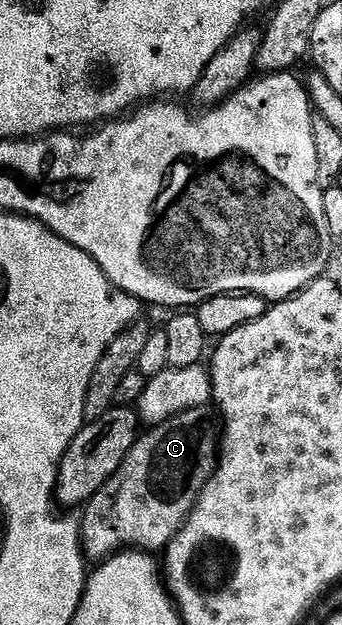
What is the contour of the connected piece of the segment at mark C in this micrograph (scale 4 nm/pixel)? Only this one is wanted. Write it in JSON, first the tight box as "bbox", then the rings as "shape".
{"bbox":[81,406,220,560],"shape":[[[209,406],[188,409],[168,421],[151,426],[147,431],[150,431],[147,435],[139,434],[135,438],[128,457],[124,457],[124,465],[120,465],[120,469],[112,473],[104,489],[100,489],[100,493],[96,493],[96,497],[92,497],[81,512],[82,554],[87,560],[111,559],[118,552],[127,549],[147,553],[161,552],[186,524],[186,519],[202,496],[202,490],[218,467],[220,419]]]}

